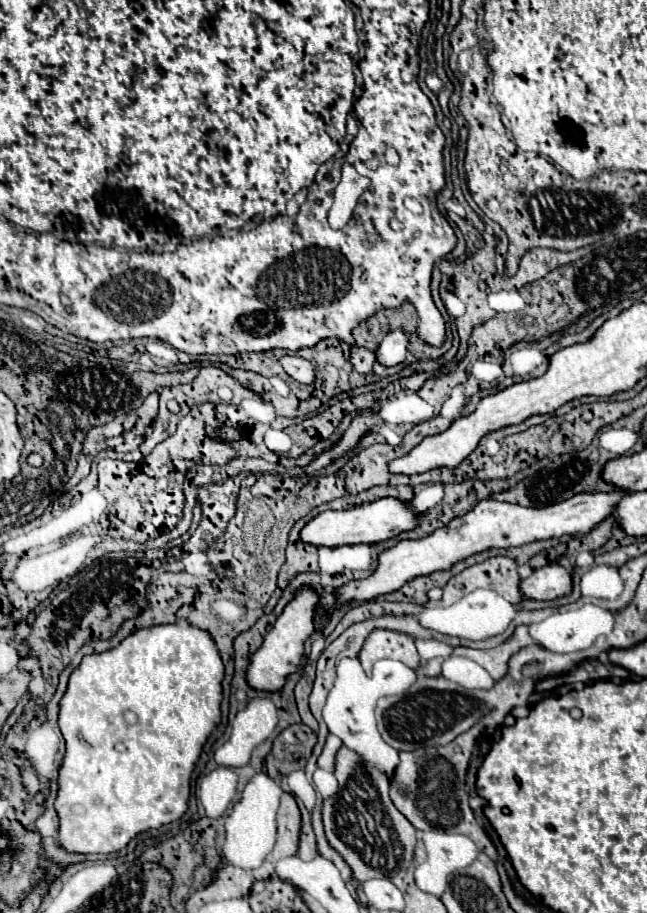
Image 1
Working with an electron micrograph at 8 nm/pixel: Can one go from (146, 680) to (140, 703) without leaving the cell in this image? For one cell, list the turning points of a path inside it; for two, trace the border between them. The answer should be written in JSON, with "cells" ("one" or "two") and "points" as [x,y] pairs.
{"cells":"one","points":[[138,691]]}

